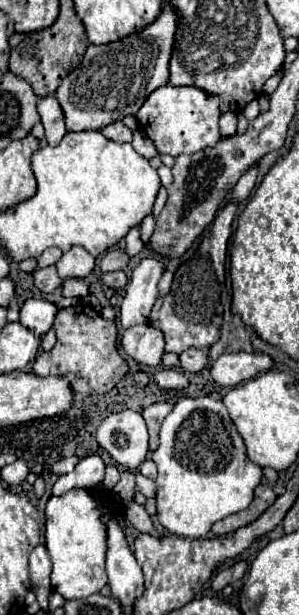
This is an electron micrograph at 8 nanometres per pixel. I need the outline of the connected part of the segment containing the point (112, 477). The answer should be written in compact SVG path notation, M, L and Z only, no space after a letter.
M107 465L105 479L103 479L103 485L105 485L107 489L113 489L113 487L115 487L115 483L119 481L119 477L121 477L121 471L119 471L115 465Z

